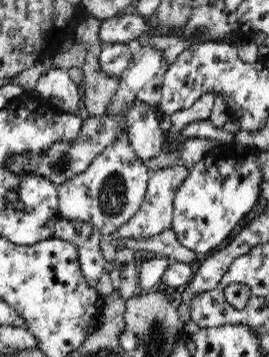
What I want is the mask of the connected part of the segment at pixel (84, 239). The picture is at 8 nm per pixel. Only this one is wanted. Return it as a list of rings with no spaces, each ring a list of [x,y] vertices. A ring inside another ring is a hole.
[[[60,219],[54,226],[54,236],[59,240],[67,240],[76,246],[81,274],[85,283],[96,290],[99,280],[105,274],[105,262],[100,249],[100,238],[103,236],[89,223],[75,223]]]

